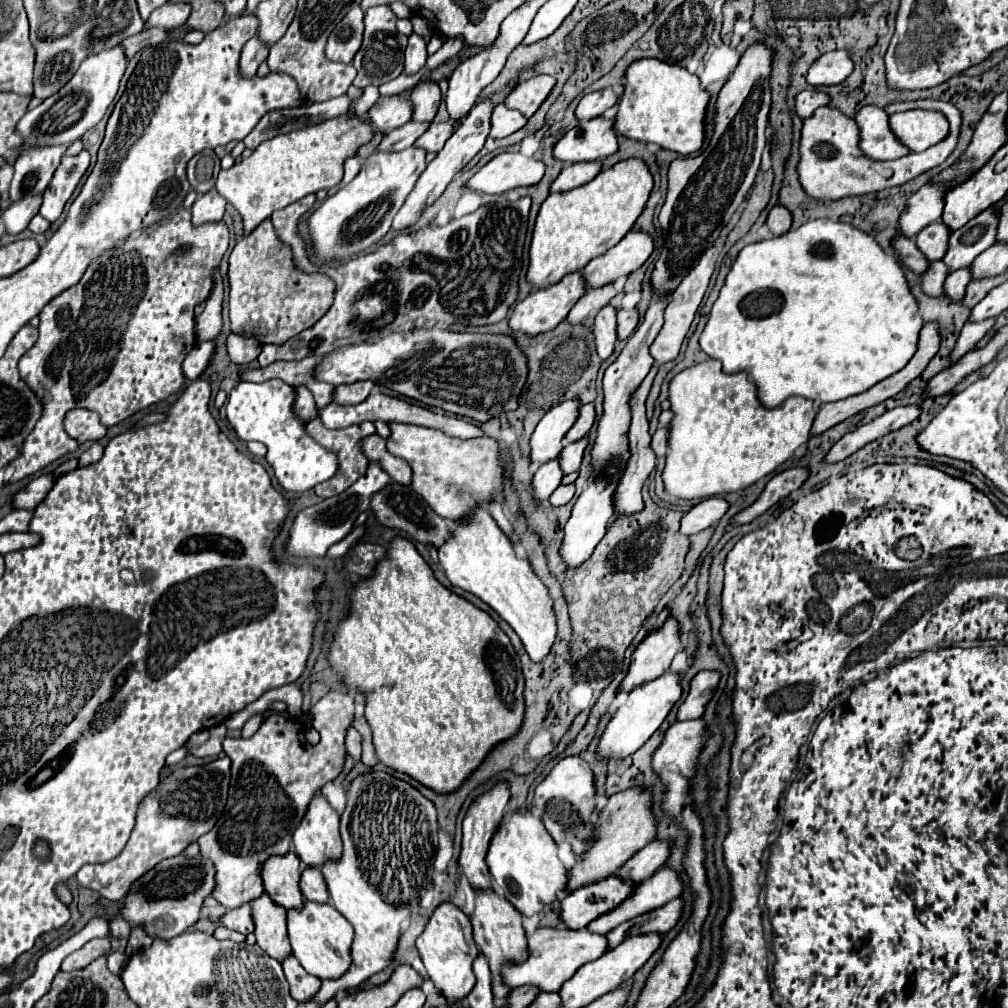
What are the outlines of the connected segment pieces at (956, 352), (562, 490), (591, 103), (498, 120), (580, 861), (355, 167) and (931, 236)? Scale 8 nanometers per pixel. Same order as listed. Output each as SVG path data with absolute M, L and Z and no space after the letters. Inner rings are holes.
M987 319L987 321L981 321L981 323L965 323L965 327L961 329L961 333L957 337L957 343L951 351L951 361L957 361L969 349L973 349L977 345L977 341L993 327L993 323L995 323L995 319Z
M559 485L559 487L553 491L553 495L549 497L549 503L551 503L551 505L565 505L565 503L571 501L573 493L575 493L575 485Z
M603 89L603 91L595 91L595 93L587 93L585 97L581 97L577 109L575 109L575 117L577 121L589 121L599 117L603 111L607 111L609 107L613 107L617 103L617 95L611 89Z
M499 103L493 107L493 113L491 113L491 133L489 135L495 139L501 139L501 137L507 137L509 133L515 133L525 123L527 119L519 111L511 111L503 103Z
M627 789L609 797L609 803L599 811L599 825L591 847L581 853L571 871L567 871L567 885L561 891L561 897L585 887L595 881L603 881L617 873L617 869L633 857L639 849L651 843L655 837L655 819L651 815L651 795L643 789Z
M349 157L349 159L345 159L345 165L343 165L343 169L345 169L343 183L349 183L349 181L359 173L359 167L361 167L361 161L359 161L357 157Z
M931 223L917 235L915 243L917 243L919 251L923 251L923 255L929 261L937 261L947 251L947 237L949 235L951 235L951 231L943 223Z

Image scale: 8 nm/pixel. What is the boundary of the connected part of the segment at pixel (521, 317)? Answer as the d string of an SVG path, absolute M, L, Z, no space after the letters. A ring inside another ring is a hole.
M577 271L573 275L567 275L563 277L559 283L555 283L553 287L549 289L539 289L539 291L531 291L521 303L517 303L513 307L513 311L509 313L507 321L509 321L509 329L513 331L519 331L519 333L525 333L529 337L535 337L539 333L547 333L551 329L555 329L555 325L559 325L569 309L577 303L577 299L585 293L585 281L583 281L583 275Z

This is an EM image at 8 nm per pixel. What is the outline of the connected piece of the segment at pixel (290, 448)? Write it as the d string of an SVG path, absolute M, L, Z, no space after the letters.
M271 379L265 383L241 381L235 389L231 389L227 397L227 419L241 439L261 441L267 445L266 461L285 491L305 493L307 489L335 475L337 457L335 453L317 445L311 437L305 437L305 423L293 415L291 403L293 387L283 383L281 379Z

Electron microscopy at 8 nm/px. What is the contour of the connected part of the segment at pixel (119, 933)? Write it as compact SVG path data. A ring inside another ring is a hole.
M113 917L111 919L111 937L115 937L115 939L127 939L129 933L131 933L131 929L129 929L129 925L121 917Z

